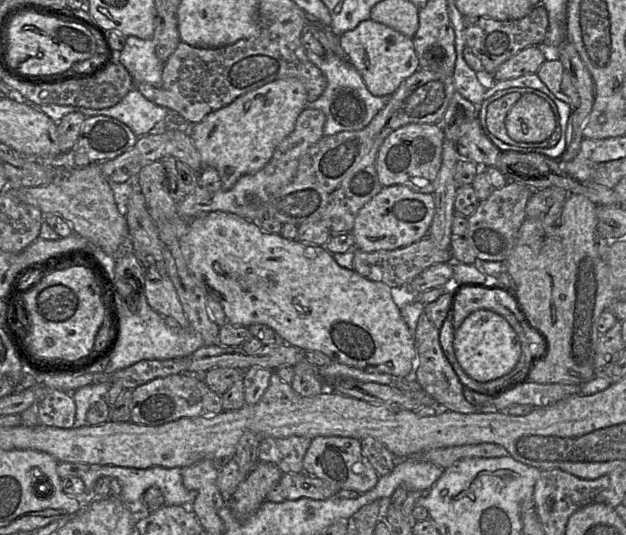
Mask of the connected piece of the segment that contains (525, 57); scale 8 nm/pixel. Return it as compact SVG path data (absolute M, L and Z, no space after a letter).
M528 46L502 63L493 73L495 81L537 73L551 53L542 46Z

